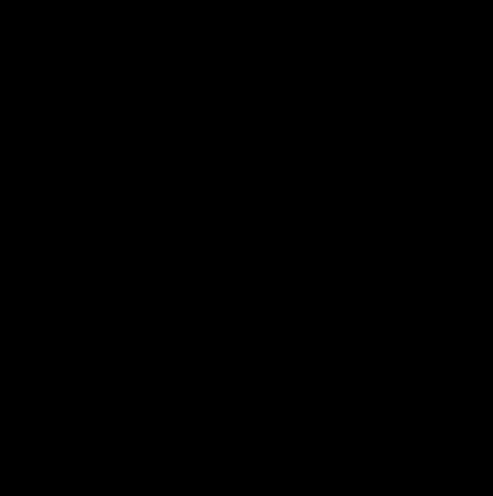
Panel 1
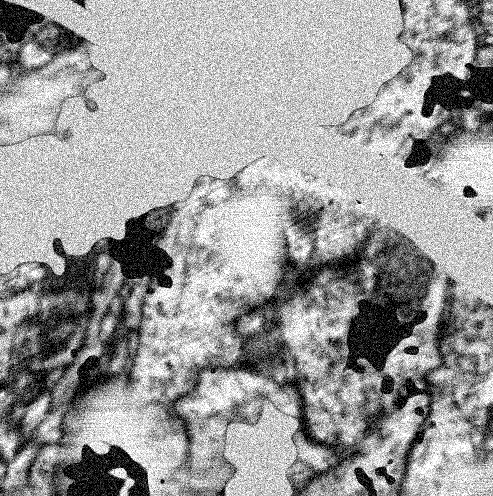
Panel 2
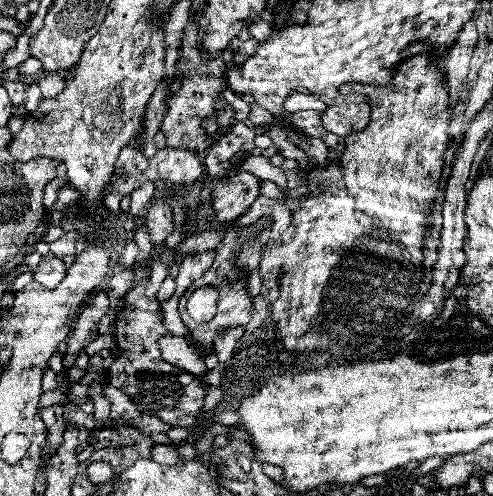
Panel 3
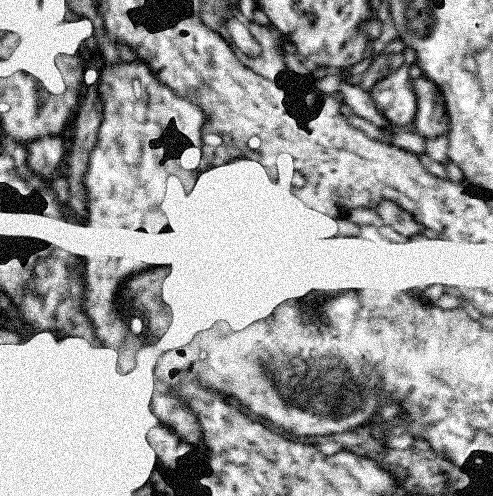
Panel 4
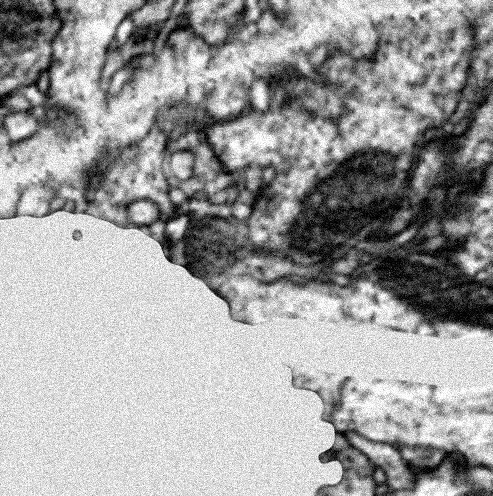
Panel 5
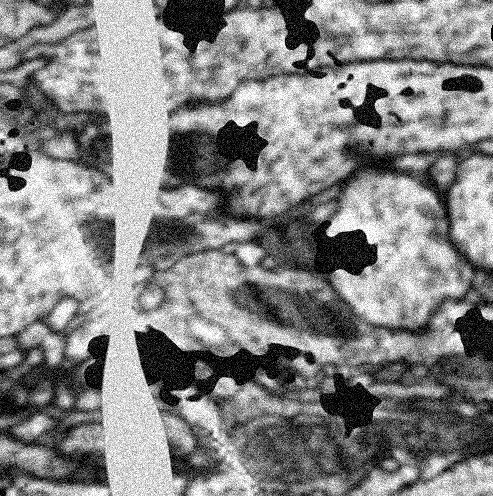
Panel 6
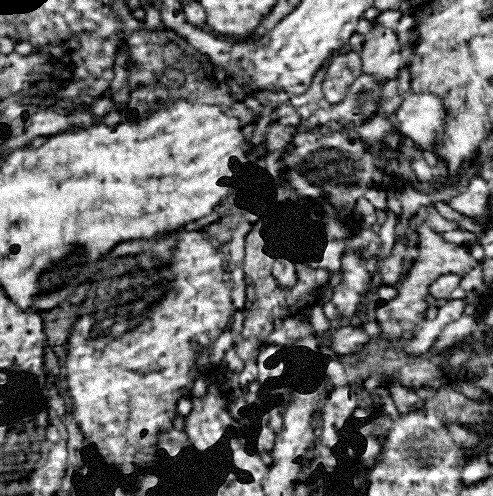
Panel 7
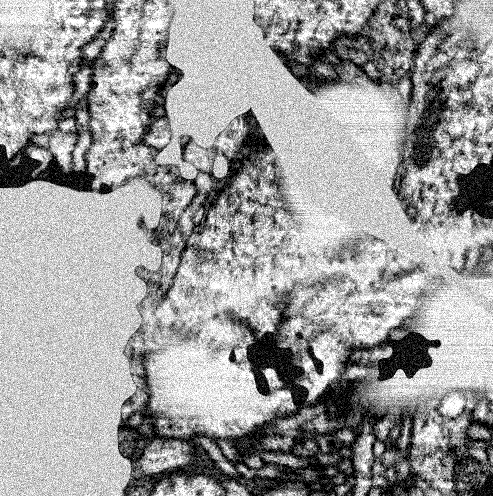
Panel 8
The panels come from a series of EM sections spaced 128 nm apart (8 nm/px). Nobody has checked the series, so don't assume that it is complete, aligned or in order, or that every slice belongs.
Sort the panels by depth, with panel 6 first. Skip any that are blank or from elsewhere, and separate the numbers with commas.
6, 2, 4, 8, 7, 3, 5

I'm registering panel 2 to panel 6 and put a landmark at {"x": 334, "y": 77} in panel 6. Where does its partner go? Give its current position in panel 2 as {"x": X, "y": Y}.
{"x": 406, "y": 460}

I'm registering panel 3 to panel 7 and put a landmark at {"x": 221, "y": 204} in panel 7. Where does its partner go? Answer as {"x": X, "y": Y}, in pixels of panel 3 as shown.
{"x": 255, "y": 382}

